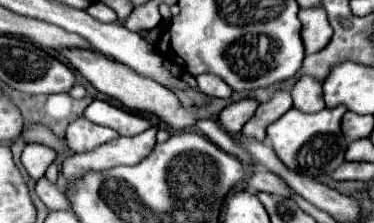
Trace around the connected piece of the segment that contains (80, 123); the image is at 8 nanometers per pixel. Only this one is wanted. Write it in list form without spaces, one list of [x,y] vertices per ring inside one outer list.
[[[81,117],[81,119],[75,119],[73,123],[69,123],[65,137],[67,137],[69,147],[75,153],[85,153],[85,151],[91,151],[91,149],[119,137],[119,133],[109,127],[95,125],[95,123]]]

